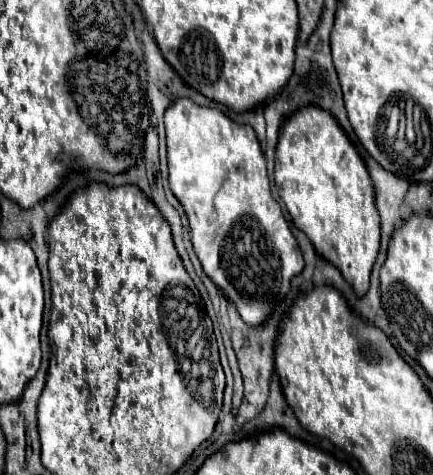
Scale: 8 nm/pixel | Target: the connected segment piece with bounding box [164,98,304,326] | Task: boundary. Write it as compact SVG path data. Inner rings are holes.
M176 98L164 114L170 190L184 206L190 228L194 252L202 262L204 272L234 302L242 320L250 326L262 324L274 306L288 294L292 276L304 268L302 252L280 204L272 198L266 174L266 160L252 126L236 124L224 112L210 106L200 106L190 98Z

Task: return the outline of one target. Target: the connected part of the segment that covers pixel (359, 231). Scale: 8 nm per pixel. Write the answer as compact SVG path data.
M304 106L284 122L276 144L274 182L294 224L362 296L380 248L380 216L368 170L330 112Z

